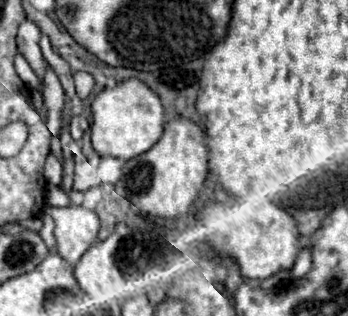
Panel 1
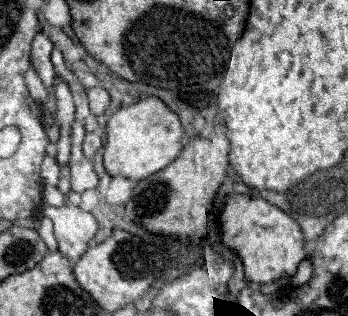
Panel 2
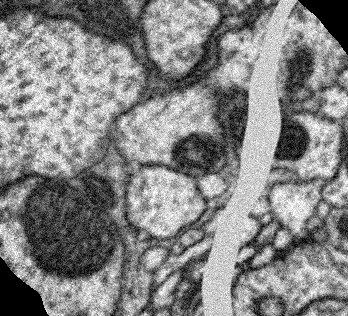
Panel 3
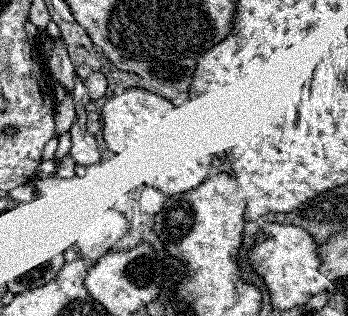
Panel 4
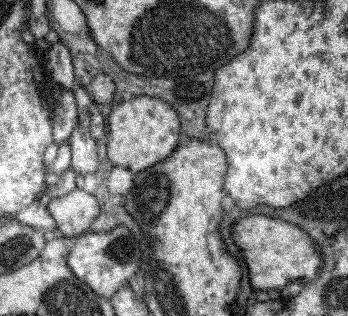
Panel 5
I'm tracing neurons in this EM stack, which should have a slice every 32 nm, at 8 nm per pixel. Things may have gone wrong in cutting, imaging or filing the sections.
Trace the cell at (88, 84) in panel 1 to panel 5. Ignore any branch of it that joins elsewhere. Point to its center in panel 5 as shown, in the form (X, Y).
(103, 86)

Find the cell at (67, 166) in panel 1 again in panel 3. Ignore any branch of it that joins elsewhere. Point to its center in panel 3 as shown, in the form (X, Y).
(266, 235)

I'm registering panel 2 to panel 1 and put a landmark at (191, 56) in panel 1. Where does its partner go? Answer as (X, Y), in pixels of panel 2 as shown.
(208, 74)

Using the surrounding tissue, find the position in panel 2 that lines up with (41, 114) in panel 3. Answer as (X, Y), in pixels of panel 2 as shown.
(279, 84)

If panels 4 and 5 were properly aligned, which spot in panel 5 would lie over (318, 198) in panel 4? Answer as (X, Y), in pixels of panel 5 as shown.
(312, 192)

